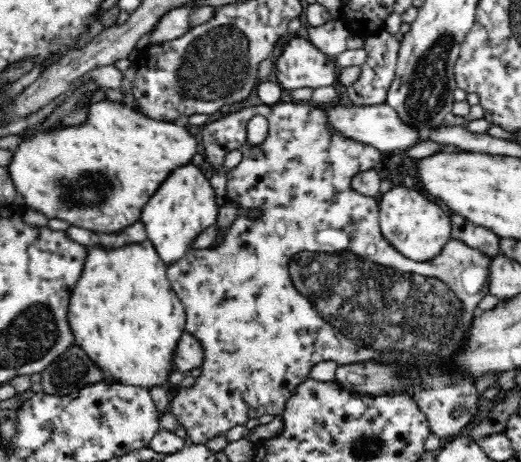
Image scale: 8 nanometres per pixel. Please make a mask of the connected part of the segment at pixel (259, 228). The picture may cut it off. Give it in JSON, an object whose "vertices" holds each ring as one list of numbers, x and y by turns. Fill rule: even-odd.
{"vertices":[[308,102,276,103,273,105,256,105,242,108,236,112,230,113,222,118,216,117,201,127,200,138,204,145,205,164,214,165,216,168,222,168,226,160,226,155,231,150,240,150,240,162,225,172,227,177,227,187,225,200,235,202,240,208,256,208,262,210,262,218,250,218,249,216,240,215,230,225,230,228,224,234,222,244,216,248,191,248,184,256,174,264,170,264,167,269,167,278,171,283,171,288,182,302,186,314,185,331,200,341,203,349,203,363,201,374,196,377,196,382,190,388,180,388,176,396,170,402,170,413,178,419,178,422,185,428,187,439,194,444,204,444,210,439,225,434,234,426,245,425,250,418,260,418,264,415,282,415,285,410,286,402,295,394,297,386,310,379,310,370,316,366,317,362,334,361,339,365,350,364,362,361,376,361,381,365,402,365,402,374,408,379,408,392,411,398,418,404,421,412,428,419,430,432,436,434,442,441,454,438,460,435,462,428,466,427,469,422,476,416,479,406,482,406,482,392,476,390,475,381,469,378,463,378,459,374,452,372,452,376,443,372,440,364,446,364,450,360,452,352,458,352,458,346,462,344,462,337,466,330,470,328,472,319,478,312,478,306,482,299,489,294,490,282,490,264,491,258,486,253,470,248,470,245,461,240,450,239,446,241,444,248,435,256,433,260,426,262,415,262,402,255,394,245,384,239,380,230,380,217,377,198,364,196,362,193,352,189,352,180,360,172,373,169,380,160,382,160,382,151,374,145,350,140,337,132,333,132,327,125,327,116,325,111,316,106,309,105],[262,115,268,119,268,136,266,140,256,146,248,144,247,141,247,124,253,116],[338,232,346,232,351,238,350,251,338,252]]}

